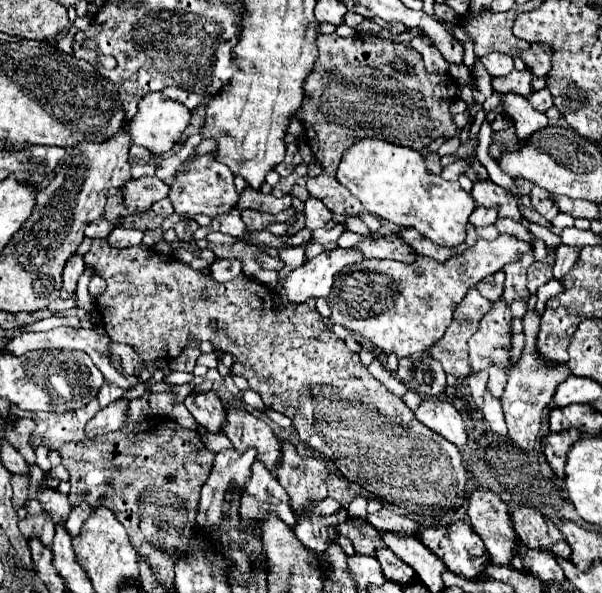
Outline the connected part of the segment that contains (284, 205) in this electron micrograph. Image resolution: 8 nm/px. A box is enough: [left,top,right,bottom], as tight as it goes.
[238,188,292,214]

